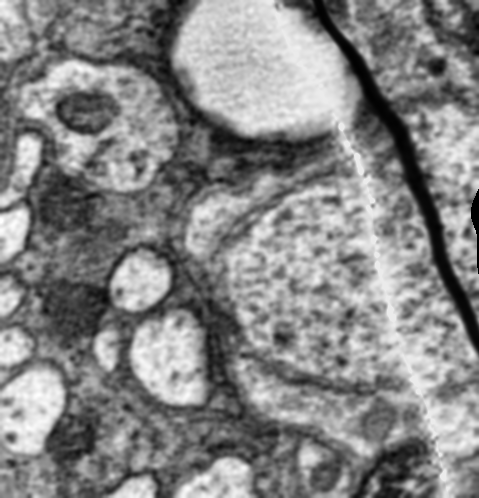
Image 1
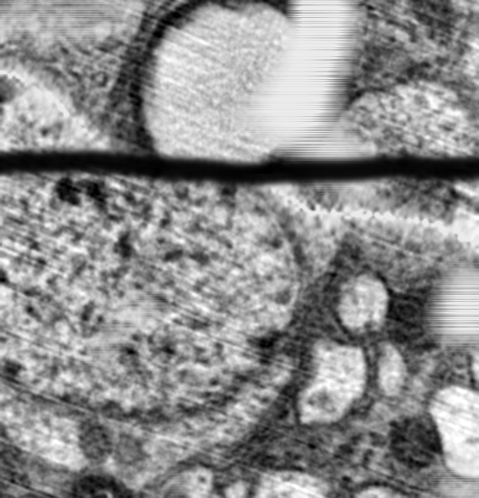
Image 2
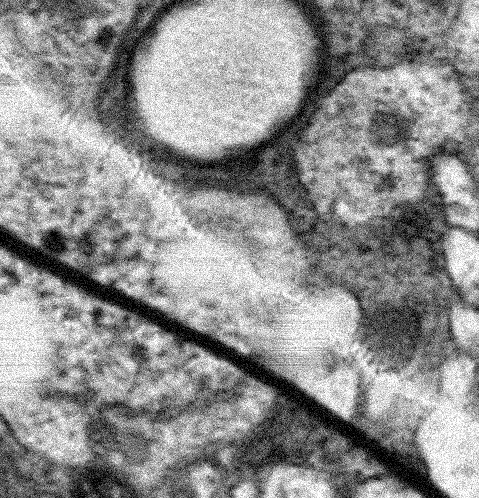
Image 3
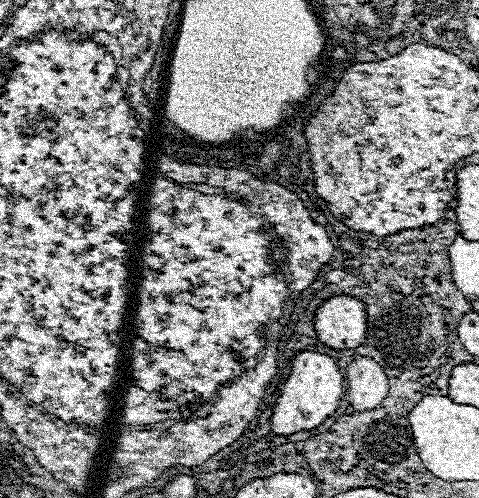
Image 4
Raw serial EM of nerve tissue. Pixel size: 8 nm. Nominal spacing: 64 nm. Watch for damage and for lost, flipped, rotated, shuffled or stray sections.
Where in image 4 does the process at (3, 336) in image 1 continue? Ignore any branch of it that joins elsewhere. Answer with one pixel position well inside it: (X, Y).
(469, 384)

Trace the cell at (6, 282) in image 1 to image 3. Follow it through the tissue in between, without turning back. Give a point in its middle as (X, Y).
(468, 329)

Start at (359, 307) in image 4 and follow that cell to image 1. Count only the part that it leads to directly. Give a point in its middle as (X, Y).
(141, 279)

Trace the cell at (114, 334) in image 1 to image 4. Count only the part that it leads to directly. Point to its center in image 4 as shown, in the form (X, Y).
(368, 384)

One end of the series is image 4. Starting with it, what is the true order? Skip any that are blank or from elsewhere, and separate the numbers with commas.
4, 2, 3, 1

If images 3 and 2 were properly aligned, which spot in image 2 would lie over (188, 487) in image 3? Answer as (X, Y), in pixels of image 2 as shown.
(180, 486)

